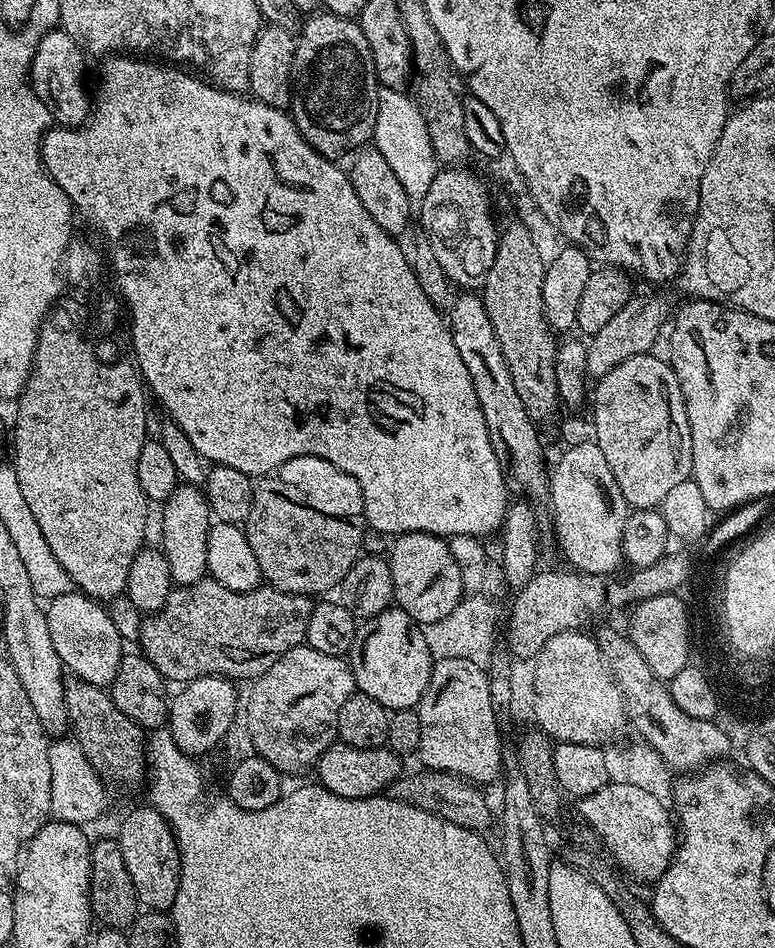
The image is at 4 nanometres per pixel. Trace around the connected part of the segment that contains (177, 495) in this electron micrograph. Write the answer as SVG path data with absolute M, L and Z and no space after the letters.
M177 483L175 490L170 494L168 500L163 501L164 517L159 517L158 544L164 553L166 562L170 566L173 585L185 588L194 582L205 579L208 576L208 567L206 566L206 538L208 531L213 526L212 513L208 510L208 500L203 491L188 483Z

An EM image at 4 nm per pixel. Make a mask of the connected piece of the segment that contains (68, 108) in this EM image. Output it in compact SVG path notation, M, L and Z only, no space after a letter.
M53 30L40 39L30 69L32 89L40 96L52 113L53 121L66 128L78 128L88 121L93 101L90 88L84 85L85 53L62 30Z

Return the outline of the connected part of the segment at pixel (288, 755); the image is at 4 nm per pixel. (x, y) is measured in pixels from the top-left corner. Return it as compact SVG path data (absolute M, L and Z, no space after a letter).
M301 646L282 654L266 674L262 674L251 685L248 692L248 705L243 705L242 716L248 719L248 736L252 739L251 751L266 758L282 774L300 772L303 768L311 769L316 759L337 739L336 723L338 710L357 691L352 665L343 656L322 654L318 650Z

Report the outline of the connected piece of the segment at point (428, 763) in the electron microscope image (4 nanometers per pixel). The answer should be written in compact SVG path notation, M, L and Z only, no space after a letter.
M461 658L435 661L418 711L422 722L418 751L425 769L446 771L477 786L492 784L495 780L497 783L501 779L500 736L484 670Z

